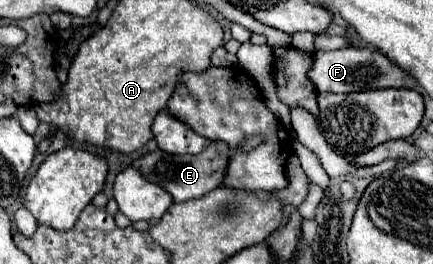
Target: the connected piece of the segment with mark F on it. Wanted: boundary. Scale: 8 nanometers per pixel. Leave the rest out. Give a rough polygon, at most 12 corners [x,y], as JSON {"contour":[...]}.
{"contour":[[317,51],[319,93],[405,87],[411,73],[381,51]]}

